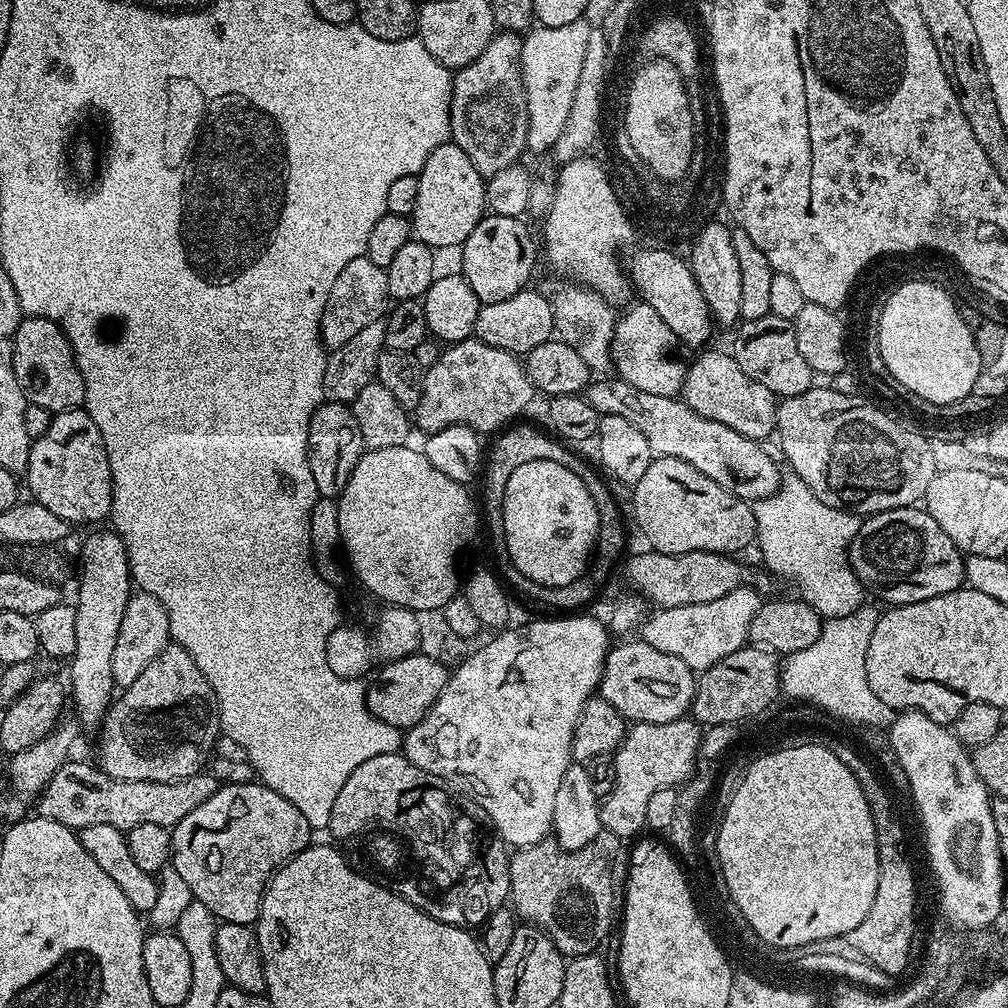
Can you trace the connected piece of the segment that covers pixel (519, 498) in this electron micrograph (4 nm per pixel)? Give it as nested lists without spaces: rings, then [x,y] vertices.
[[[552,461],[523,463],[502,494],[502,533],[510,561],[522,574],[544,587],[560,587],[589,571],[599,536],[598,508],[574,471]]]

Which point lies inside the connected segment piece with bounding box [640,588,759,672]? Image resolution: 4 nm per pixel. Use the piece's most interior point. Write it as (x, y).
(702, 635)

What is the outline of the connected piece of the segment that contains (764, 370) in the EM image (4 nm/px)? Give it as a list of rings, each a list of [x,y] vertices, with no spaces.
[[[769,314],[743,321],[736,330],[736,341],[730,347],[730,355],[736,359],[738,366],[742,366],[742,370],[746,370],[746,374],[750,374],[750,378],[754,378],[754,382],[762,382],[762,386],[766,386],[766,390],[773,397],[802,394],[814,386],[812,368],[798,351],[798,338],[793,321]]]

